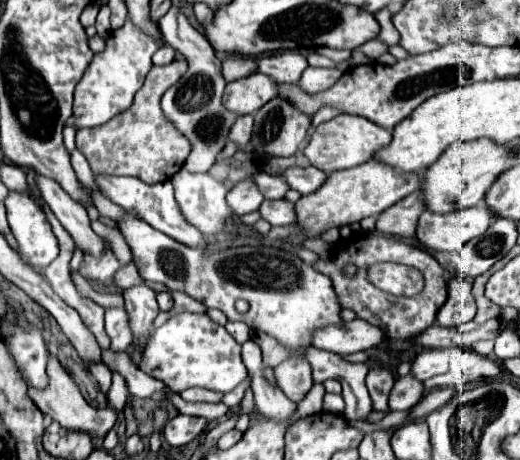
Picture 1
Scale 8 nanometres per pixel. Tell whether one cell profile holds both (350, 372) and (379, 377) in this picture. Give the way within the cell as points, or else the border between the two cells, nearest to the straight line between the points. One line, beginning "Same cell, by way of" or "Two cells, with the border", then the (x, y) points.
Two cells, with the border (371, 366), (369, 373), (366, 377), (366, 385), (369, 394), (371, 395), (371, 400), (373, 401), (374, 410)

